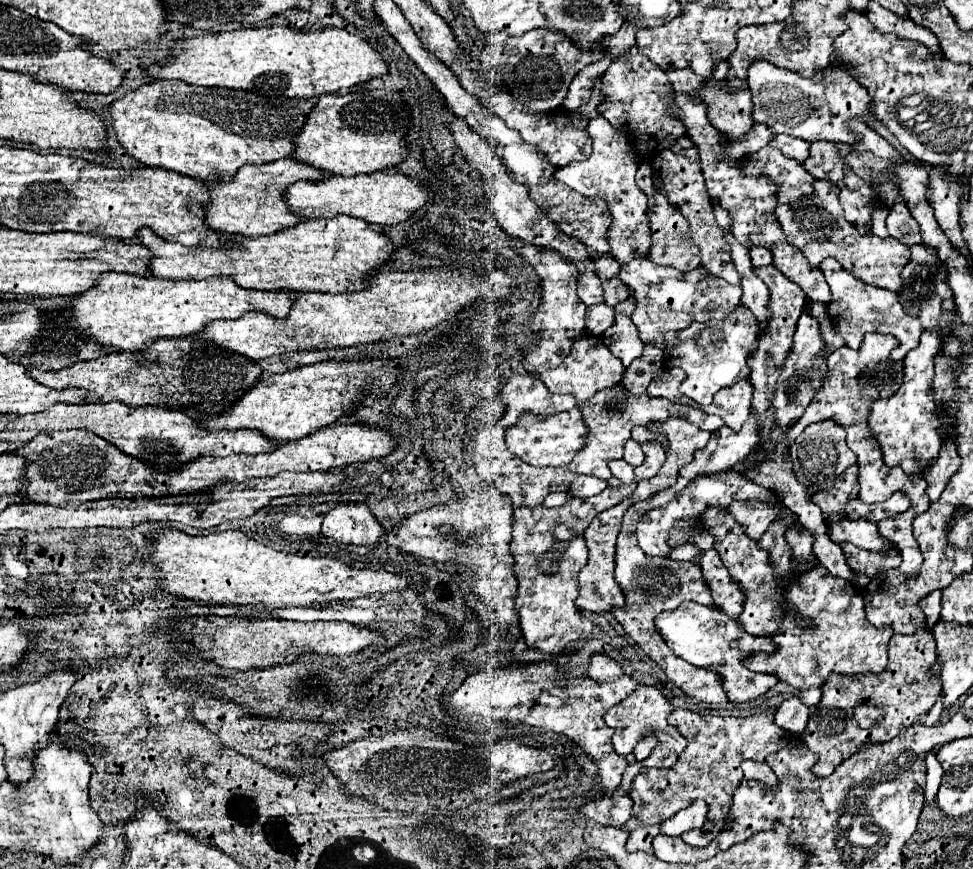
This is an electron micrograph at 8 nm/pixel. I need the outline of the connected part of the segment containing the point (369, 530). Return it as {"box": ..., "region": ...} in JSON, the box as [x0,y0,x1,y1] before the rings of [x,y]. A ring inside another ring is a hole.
{"box":[322,503,382,545],"region":[[[336,503],[322,523],[322,535],[332,537],[338,543],[374,545],[382,533],[368,503]],[[334,529],[340,529],[340,537]]]}

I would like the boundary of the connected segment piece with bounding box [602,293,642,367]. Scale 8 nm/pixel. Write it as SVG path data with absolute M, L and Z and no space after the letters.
M632 293L626 301L618 303L614 307L614 325L602 335L604 345L628 367L636 357L642 355L642 339L636 331L636 325L632 323L632 311L634 311Z

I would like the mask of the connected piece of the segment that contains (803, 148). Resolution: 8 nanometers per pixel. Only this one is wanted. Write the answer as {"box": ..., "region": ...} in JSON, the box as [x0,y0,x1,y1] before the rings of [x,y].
{"box":[768,135,808,161],"region":[[[774,135],[772,141],[768,143],[774,149],[780,149],[786,157],[796,159],[796,161],[804,161],[808,157],[808,141],[804,139],[796,139],[790,135]]]}

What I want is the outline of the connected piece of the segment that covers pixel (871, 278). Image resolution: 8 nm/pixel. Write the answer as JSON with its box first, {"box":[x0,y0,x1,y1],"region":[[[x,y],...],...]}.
{"box":[774,181,910,291],"region":[[[816,181],[816,195],[812,195],[812,199],[796,199],[794,205],[776,205],[774,215],[778,217],[788,241],[804,253],[812,267],[820,265],[820,261],[826,257],[834,257],[846,271],[854,273],[856,279],[888,291],[900,291],[900,273],[910,259],[908,245],[902,245],[892,237],[880,239],[872,233],[870,227],[868,235],[860,235],[860,231],[856,231],[856,225],[844,219],[838,193],[840,191],[836,191],[834,183]]]}

